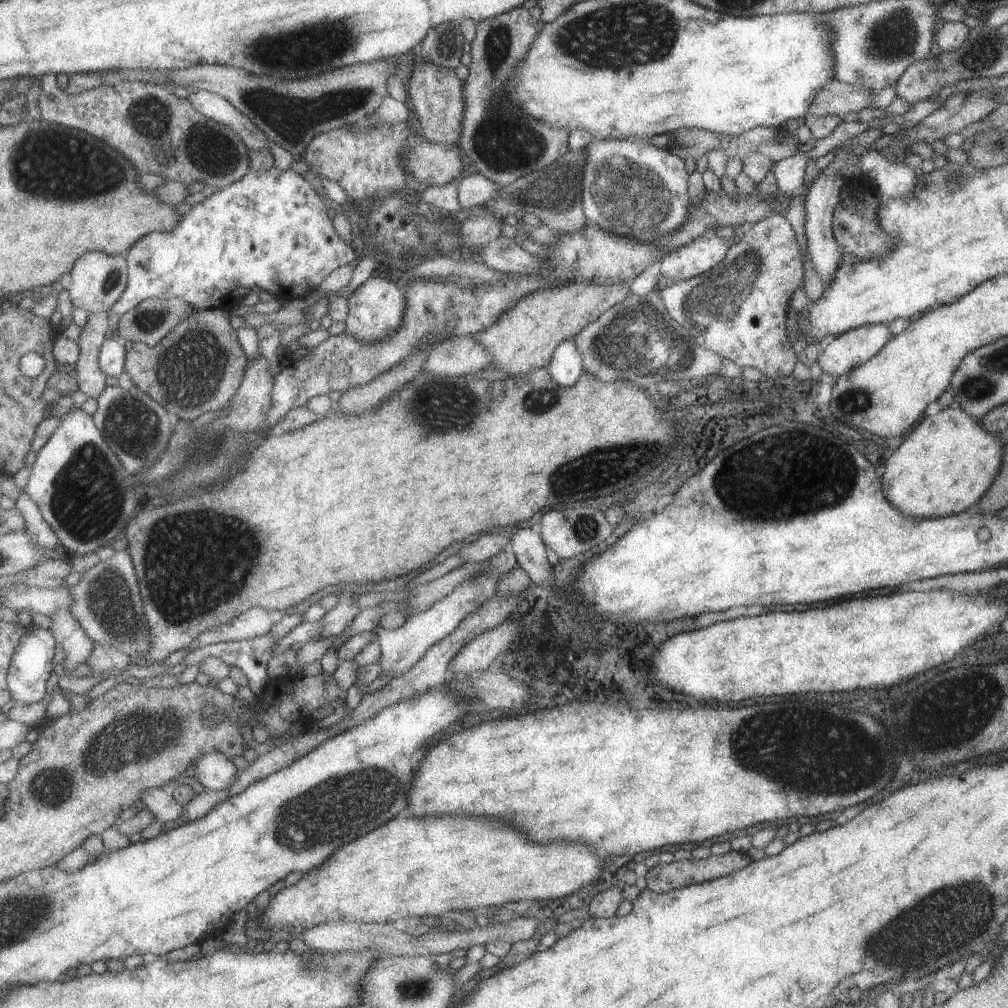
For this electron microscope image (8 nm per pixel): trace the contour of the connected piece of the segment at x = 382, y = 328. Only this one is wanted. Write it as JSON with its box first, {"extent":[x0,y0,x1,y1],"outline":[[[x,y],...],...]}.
{"extent":[347,277,408,344],"outline":[[[370,277],[350,297],[350,316],[347,322],[347,332],[360,338],[362,342],[376,344],[388,340],[394,332],[398,332],[406,324],[408,312],[408,295],[402,292],[400,286],[385,277]]]}

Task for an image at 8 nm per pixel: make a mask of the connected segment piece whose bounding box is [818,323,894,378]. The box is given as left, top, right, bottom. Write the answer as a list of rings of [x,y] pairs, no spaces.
[[[888,323],[860,325],[834,337],[824,348],[819,364],[823,372],[836,378],[864,364],[880,352],[893,336]]]

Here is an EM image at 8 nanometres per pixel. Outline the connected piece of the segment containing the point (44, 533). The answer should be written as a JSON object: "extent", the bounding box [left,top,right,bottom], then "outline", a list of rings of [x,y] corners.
{"extent":[16,487,59,550],"outline":[[[27,487],[23,488],[20,498],[16,500],[16,508],[18,508],[24,519],[26,527],[32,534],[32,540],[42,548],[42,550],[52,550],[59,544],[59,538],[55,534],[52,526],[44,519],[38,505],[27,492]]]}

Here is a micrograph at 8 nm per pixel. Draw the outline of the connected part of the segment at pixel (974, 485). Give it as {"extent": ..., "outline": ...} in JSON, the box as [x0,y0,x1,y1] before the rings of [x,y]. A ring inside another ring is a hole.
{"extent":[882,406,1006,518],"outline":[[[960,406],[927,415],[886,459],[882,490],[890,504],[912,518],[942,518],[974,508],[992,486],[1004,456],[1006,437],[990,434]]]}

